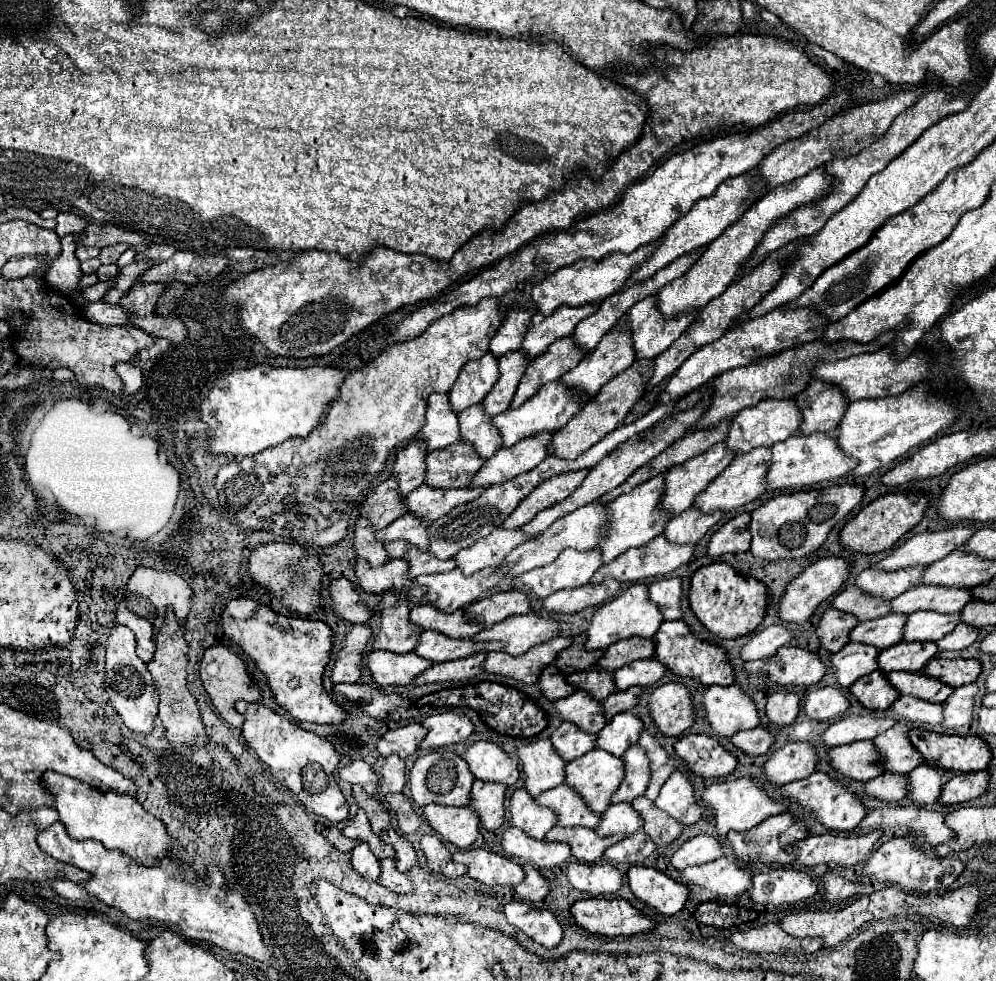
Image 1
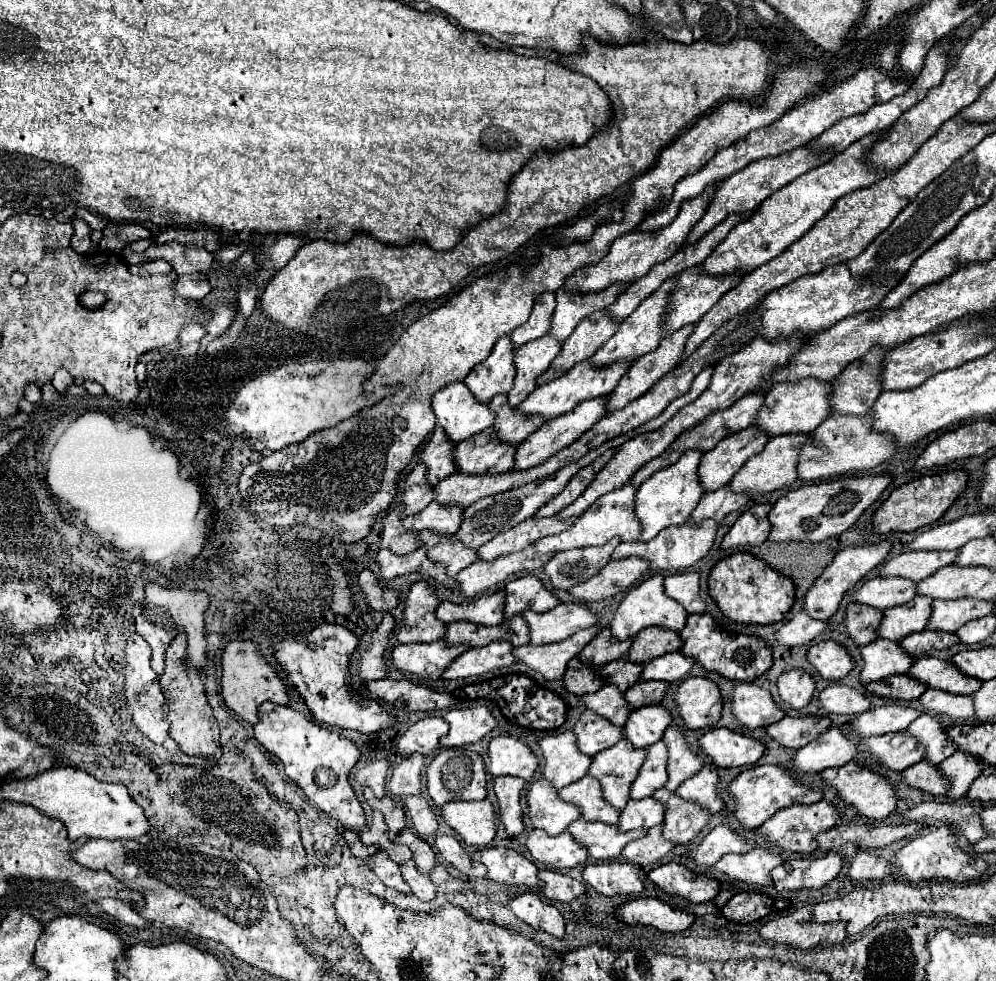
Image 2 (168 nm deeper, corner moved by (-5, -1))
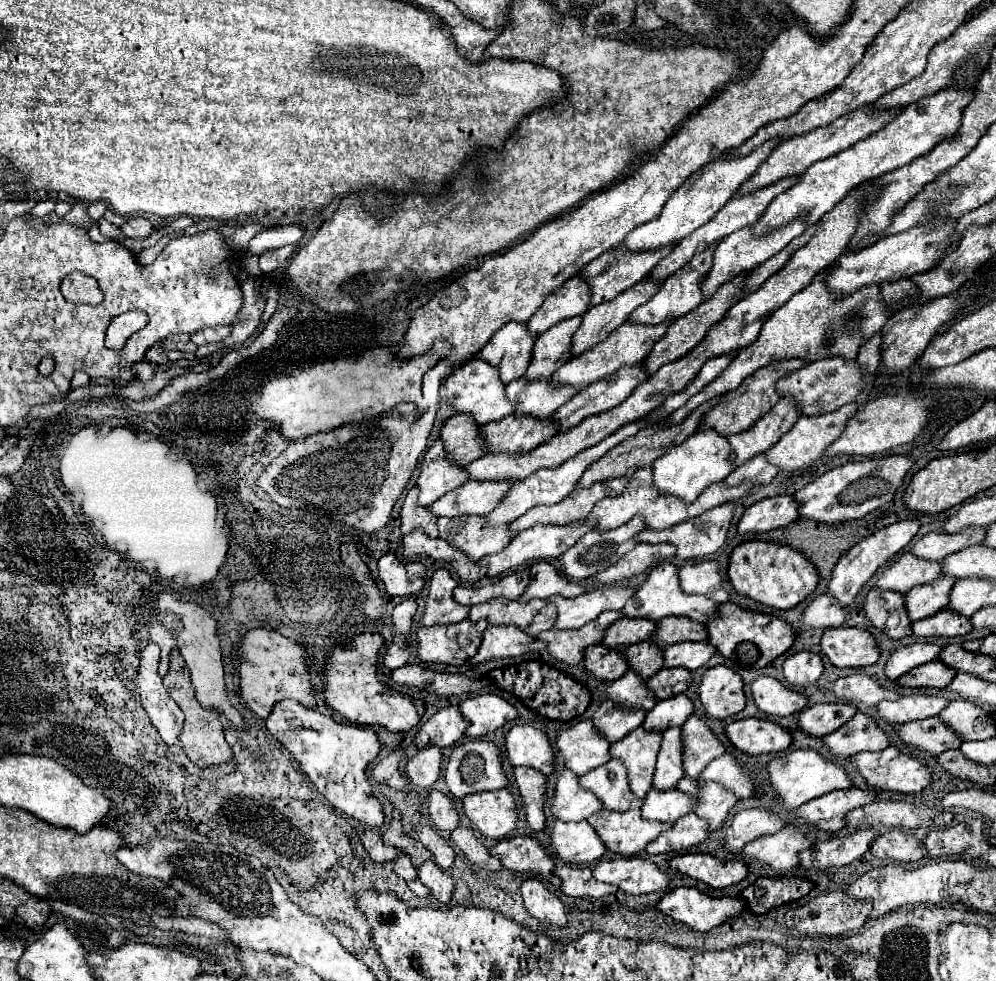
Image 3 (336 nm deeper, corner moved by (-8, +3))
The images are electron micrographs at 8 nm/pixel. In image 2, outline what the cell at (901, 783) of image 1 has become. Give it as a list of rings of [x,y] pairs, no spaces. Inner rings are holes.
[[[920,761],[900,773],[900,779],[904,785],[912,789],[920,789],[930,795],[944,795],[948,789],[948,783],[940,775],[936,765],[930,765],[928,761]]]

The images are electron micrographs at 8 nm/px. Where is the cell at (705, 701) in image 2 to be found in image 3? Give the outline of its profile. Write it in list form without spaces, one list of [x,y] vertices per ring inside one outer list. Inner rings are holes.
[[[727,665],[705,671],[699,685],[699,697],[711,719],[727,719],[745,707],[743,679]]]

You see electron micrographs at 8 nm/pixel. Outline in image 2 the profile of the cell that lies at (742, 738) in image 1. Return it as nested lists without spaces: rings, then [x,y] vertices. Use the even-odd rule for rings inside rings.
[[[784,717],[766,727],[766,735],[780,747],[800,749],[830,727],[828,717]]]

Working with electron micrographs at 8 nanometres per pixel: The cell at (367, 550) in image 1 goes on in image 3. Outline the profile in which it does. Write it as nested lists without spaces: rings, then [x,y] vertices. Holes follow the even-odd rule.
[[[413,487],[405,497],[401,509],[401,531],[403,535],[407,535],[413,527],[421,527],[429,537],[437,537],[437,517],[429,513],[429,507],[417,505],[417,497],[417,487]]]

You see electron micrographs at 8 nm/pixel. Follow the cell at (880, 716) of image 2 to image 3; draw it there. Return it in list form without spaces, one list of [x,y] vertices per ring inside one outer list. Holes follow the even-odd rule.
[[[907,695],[899,701],[881,701],[877,705],[879,715],[889,723],[909,723],[917,719],[935,717],[949,705],[951,699],[947,697],[935,697],[935,695]]]

